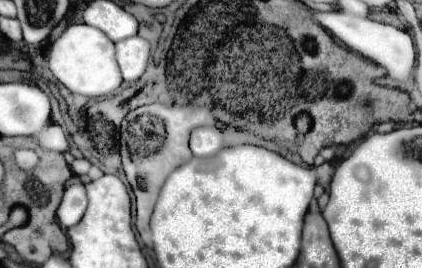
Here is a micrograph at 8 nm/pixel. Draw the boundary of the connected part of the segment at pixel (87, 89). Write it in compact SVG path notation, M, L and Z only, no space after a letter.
M86 23L68 25L66 31L50 43L48 51L48 67L52 75L72 93L86 97L106 97L112 95L120 83L122 75L114 57L114 43L96 27Z

